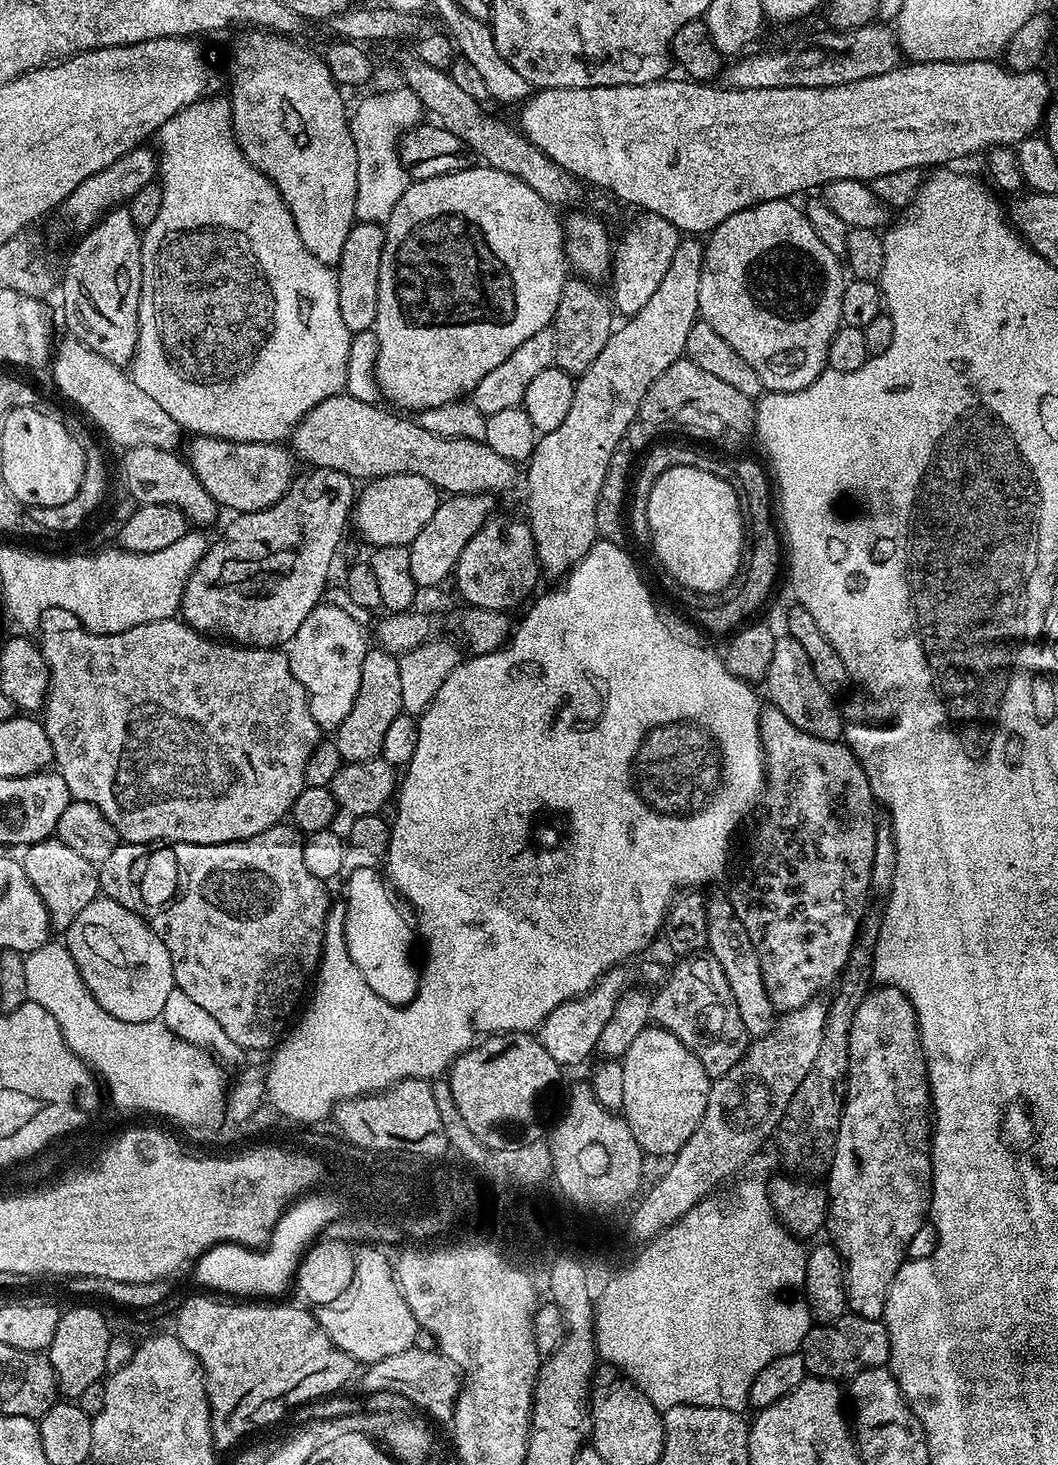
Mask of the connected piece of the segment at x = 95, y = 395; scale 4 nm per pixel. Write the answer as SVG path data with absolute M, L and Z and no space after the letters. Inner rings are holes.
M65 338L61 344L59 341L55 345L54 355L50 360L51 368L52 380L56 383L57 390L70 403L77 404L81 409L76 408L97 429L100 427L114 443L121 444L121 449L127 450L129 448L137 448L138 446L154 446L167 452L176 452L179 449L180 435L182 435L180 424L174 422L174 418L170 418L170 414L166 410L162 410L162 406L158 406L158 402L154 402L154 398L150 398L150 394L145 394L121 365L102 358L102 354L94 354L94 350L90 350L90 346L86 346L82 342Z

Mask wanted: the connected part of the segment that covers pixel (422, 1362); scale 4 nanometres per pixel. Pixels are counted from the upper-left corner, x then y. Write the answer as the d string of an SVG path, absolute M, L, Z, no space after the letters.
M414 1346L402 1350L402 1354L390 1354L378 1362L367 1365L359 1373L360 1388L364 1394L378 1391L390 1391L404 1396L409 1405L417 1404L424 1412L429 1412L436 1420L451 1421L456 1405L456 1396L460 1393L462 1377L460 1369L451 1364L440 1351L427 1352Z

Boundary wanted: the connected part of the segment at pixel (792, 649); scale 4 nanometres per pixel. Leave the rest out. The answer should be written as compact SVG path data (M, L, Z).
M781 635L774 646L774 658L770 658L770 666L764 672L762 687L768 691L771 707L782 710L798 730L806 730L806 734L814 734L814 738L823 740L840 740L844 735L844 718L841 709L836 708L837 701L818 683L814 669L810 667L810 658L794 638Z

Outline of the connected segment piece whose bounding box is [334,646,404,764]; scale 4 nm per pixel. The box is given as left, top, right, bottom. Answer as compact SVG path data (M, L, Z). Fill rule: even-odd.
M379 646L369 647L366 658L362 658L362 682L358 682L358 698L350 706L350 714L337 726L334 739L338 754L345 762L366 762L381 755L386 730L390 722L404 712L402 706L402 678L398 674L399 659Z

